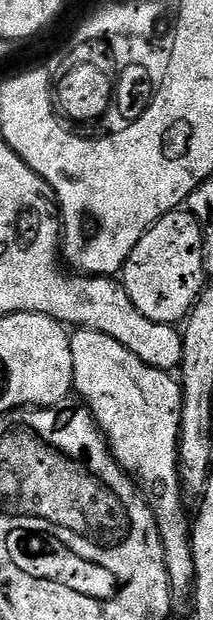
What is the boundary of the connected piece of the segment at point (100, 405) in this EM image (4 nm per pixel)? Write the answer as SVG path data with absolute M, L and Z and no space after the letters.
M75 328L70 333L70 346L72 347L72 367L74 368L74 388L75 394L79 393L81 400L87 409L94 414L94 421L102 431L103 437L106 438L106 444L110 447L110 454L115 457L118 464L123 466L131 477L135 478L143 493L149 498L151 507L154 508L154 514L158 520L158 530L162 536L164 543L164 555L166 556L166 566L170 572L170 587L175 594L189 594L194 588L194 556L192 555L192 547L190 546L190 534L192 532L191 514L186 514L186 505L182 502L184 498L184 486L182 476L178 470L178 440L180 439L180 427L182 426L182 387L177 380L174 381L169 372L165 369L157 369L156 367L148 367L148 363L144 363L140 359L136 359L136 355L132 355L132 351L128 351L128 347L124 347L124 343L120 343L116 339L112 339L108 335L104 335L95 329Z

